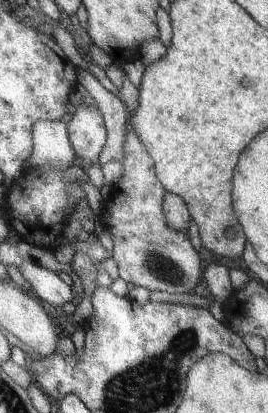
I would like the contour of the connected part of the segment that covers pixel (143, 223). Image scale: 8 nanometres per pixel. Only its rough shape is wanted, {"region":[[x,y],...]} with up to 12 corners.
{"region":[[132,127],[105,205],[113,259],[130,286],[175,295],[200,279],[186,229]]}

